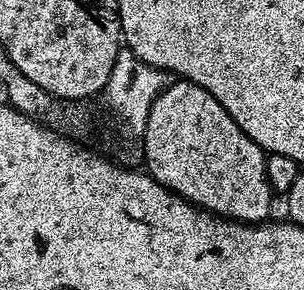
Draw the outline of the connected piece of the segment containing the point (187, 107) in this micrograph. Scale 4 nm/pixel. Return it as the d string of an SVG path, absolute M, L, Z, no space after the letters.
M181 79L167 85L146 114L146 131L140 138L140 144L146 152L145 172L199 209L207 209L215 217L225 217L239 223L271 220L270 208L274 205L276 194L266 174L266 150L260 148L251 137L244 135L232 115L228 115L228 111L224 111L224 107L220 107L220 103L216 103L216 99L212 99L204 87Z

